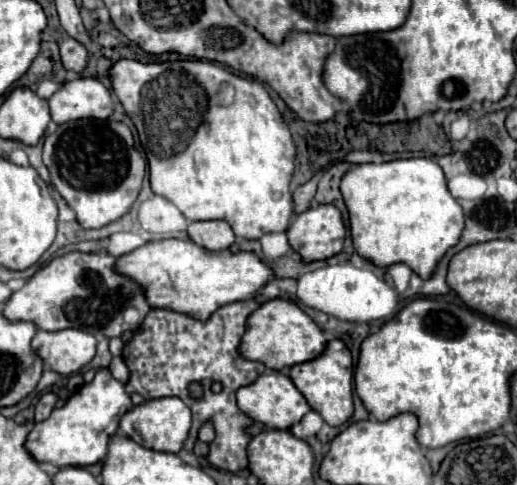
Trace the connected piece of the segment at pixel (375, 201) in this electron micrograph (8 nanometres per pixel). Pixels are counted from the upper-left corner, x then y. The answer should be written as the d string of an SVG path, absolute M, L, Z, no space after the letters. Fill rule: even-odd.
M431 158L393 160L383 164L357 164L345 172L339 190L343 194L349 212L349 228L351 228L351 238L357 254L379 268L387 268L391 264L403 262L421 278L429 278L437 262L461 238L463 208L449 194L443 170Z

